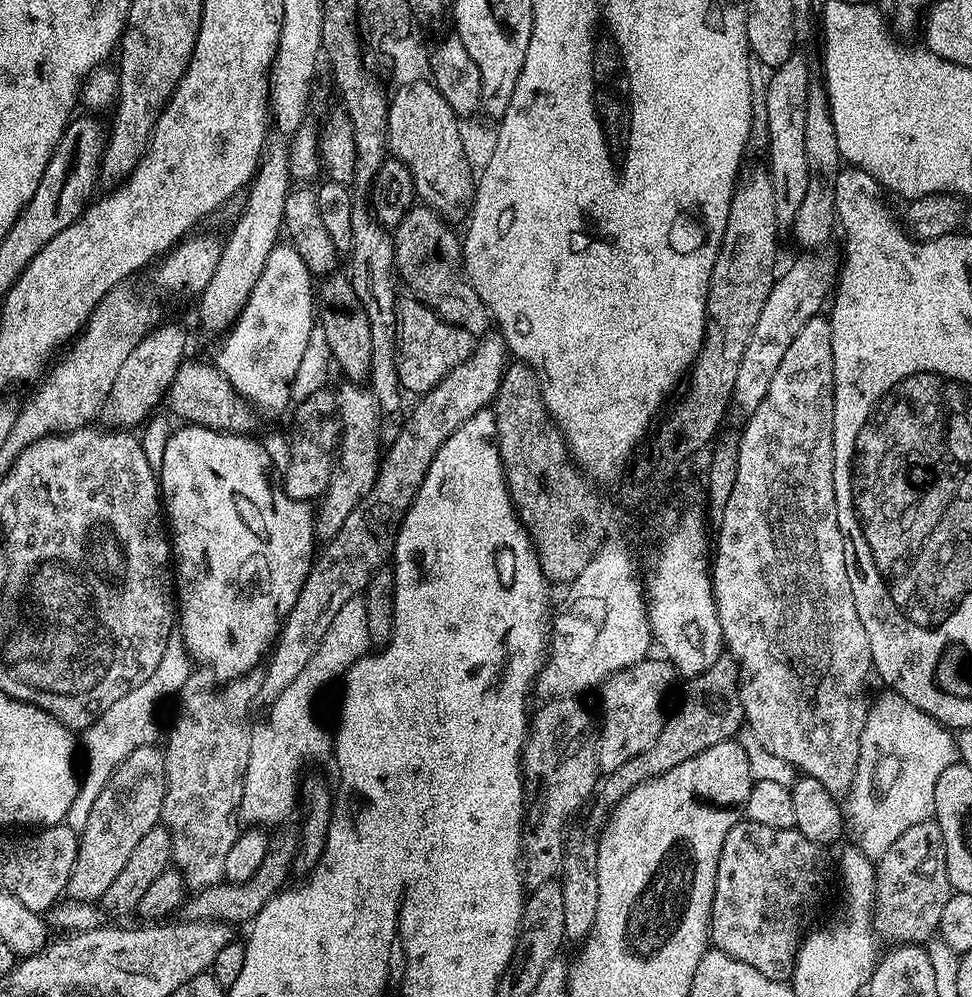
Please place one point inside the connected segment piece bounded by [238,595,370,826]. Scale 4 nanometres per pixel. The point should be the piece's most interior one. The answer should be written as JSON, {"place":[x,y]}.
{"place":[291,734]}

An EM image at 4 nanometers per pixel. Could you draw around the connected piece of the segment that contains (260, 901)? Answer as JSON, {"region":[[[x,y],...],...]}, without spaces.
{"region":[[[295,831],[292,832],[276,832],[271,833],[268,841],[268,849],[266,850],[266,858],[262,858],[262,866],[258,866],[258,870],[246,882],[234,884],[231,882],[221,882],[215,884],[213,888],[199,889],[195,894],[187,897],[186,903],[183,905],[183,915],[189,920],[221,920],[223,924],[231,924],[239,926],[243,922],[251,922],[255,916],[260,913],[266,906],[266,902],[270,902],[270,898],[276,895],[281,888],[289,883],[290,873],[292,870],[292,859],[296,856],[296,845],[298,836]]]}

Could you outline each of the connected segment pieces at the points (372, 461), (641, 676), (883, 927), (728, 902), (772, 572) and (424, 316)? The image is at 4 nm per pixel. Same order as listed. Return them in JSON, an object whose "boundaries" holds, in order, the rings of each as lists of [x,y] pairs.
{"boundaries":[[[[344,382],[336,392],[336,407],[340,418],[340,450],[334,461],[332,477],[328,489],[318,501],[314,512],[316,535],[331,538],[342,530],[346,514],[362,502],[362,498],[374,486],[376,475],[380,472],[382,459],[382,441],[380,438],[380,408],[376,405],[376,396],[367,387],[356,382]]],[[[645,658],[634,666],[618,670],[599,685],[600,716],[598,712],[596,753],[601,773],[618,770],[622,762],[630,762],[630,758],[645,752],[662,730],[666,719],[664,699],[672,683],[678,680],[678,673],[666,658],[652,659]]],[[[929,818],[918,822],[918,826],[910,826],[910,830],[904,831],[898,837],[898,842],[894,842],[894,846],[890,846],[884,852],[881,852],[875,861],[876,866],[876,893],[874,894],[874,906],[872,907],[872,927],[879,939],[892,940],[893,945],[897,944],[919,944],[931,941],[937,935],[940,923],[942,922],[942,910],[946,910],[946,902],[954,894],[954,889],[950,886],[950,878],[946,874],[946,846],[942,842],[942,830],[936,825],[935,819]]],[[[742,818],[732,827],[726,840],[722,842],[722,852],[718,854],[718,872],[714,878],[714,902],[712,903],[712,926],[710,940],[715,947],[730,954],[746,966],[754,966],[766,978],[787,981],[796,964],[796,951],[805,935],[812,911],[820,900],[820,883],[824,876],[820,873],[821,849],[810,838],[806,838],[795,828],[775,828],[762,826]]],[[[824,314],[812,316],[810,322],[806,322],[802,326],[802,330],[798,330],[798,334],[794,334],[794,342],[790,342],[790,347],[787,348],[786,354],[782,354],[782,362],[778,362],[778,371],[774,373],[774,382],[770,382],[770,390],[766,390],[766,398],[750,413],[747,417],[748,425],[742,428],[740,432],[740,449],[738,450],[737,464],[738,474],[734,477],[734,491],[730,493],[730,502],[726,502],[726,510],[722,514],[720,521],[718,521],[720,533],[717,534],[716,540],[714,536],[714,552],[716,548],[716,557],[713,555],[710,560],[710,571],[712,574],[710,591],[714,594],[714,602],[718,610],[716,622],[722,626],[722,634],[724,635],[723,647],[726,649],[727,655],[732,656],[739,665],[738,699],[743,712],[743,723],[746,725],[747,731],[763,748],[770,750],[770,754],[775,754],[776,757],[782,758],[782,762],[792,765],[793,768],[799,770],[805,776],[818,778],[818,782],[822,782],[822,786],[826,786],[826,790],[830,790],[833,794],[844,794],[851,788],[854,782],[856,767],[858,766],[860,739],[862,738],[862,730],[864,729],[864,723],[868,717],[868,709],[870,707],[869,697],[864,697],[864,679],[867,678],[868,672],[870,676],[870,673],[873,671],[873,666],[872,655],[870,654],[870,638],[866,636],[866,626],[862,626],[862,618],[858,618],[858,610],[854,606],[854,594],[850,586],[848,567],[844,561],[844,539],[838,526],[838,510],[836,509],[836,499],[834,498],[834,450],[832,449],[832,427],[834,426],[833,386],[834,354],[832,353],[832,322]]],[[[401,299],[396,305],[396,369],[405,393],[423,394],[449,376],[472,353],[474,337],[446,322],[422,301],[407,299]]]]}

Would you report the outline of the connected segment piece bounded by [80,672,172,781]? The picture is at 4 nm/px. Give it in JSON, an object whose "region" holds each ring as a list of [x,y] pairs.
{"region":[[[158,672],[150,674],[141,686],[124,694],[114,705],[110,706],[109,710],[104,711],[95,723],[83,729],[80,736],[82,736],[82,744],[86,752],[84,772],[87,774],[104,772],[104,779],[108,781],[116,770],[114,767],[116,760],[120,760],[120,756],[126,756],[124,752],[128,753],[128,748],[136,750],[136,744],[144,746],[144,740],[156,744],[157,742],[153,740],[152,736],[161,737],[162,724],[160,720],[154,724],[148,724],[148,720],[152,720],[152,700],[156,700],[156,696],[160,696],[160,692],[167,692],[171,697],[172,694],[168,688],[171,686],[160,680]]]}

